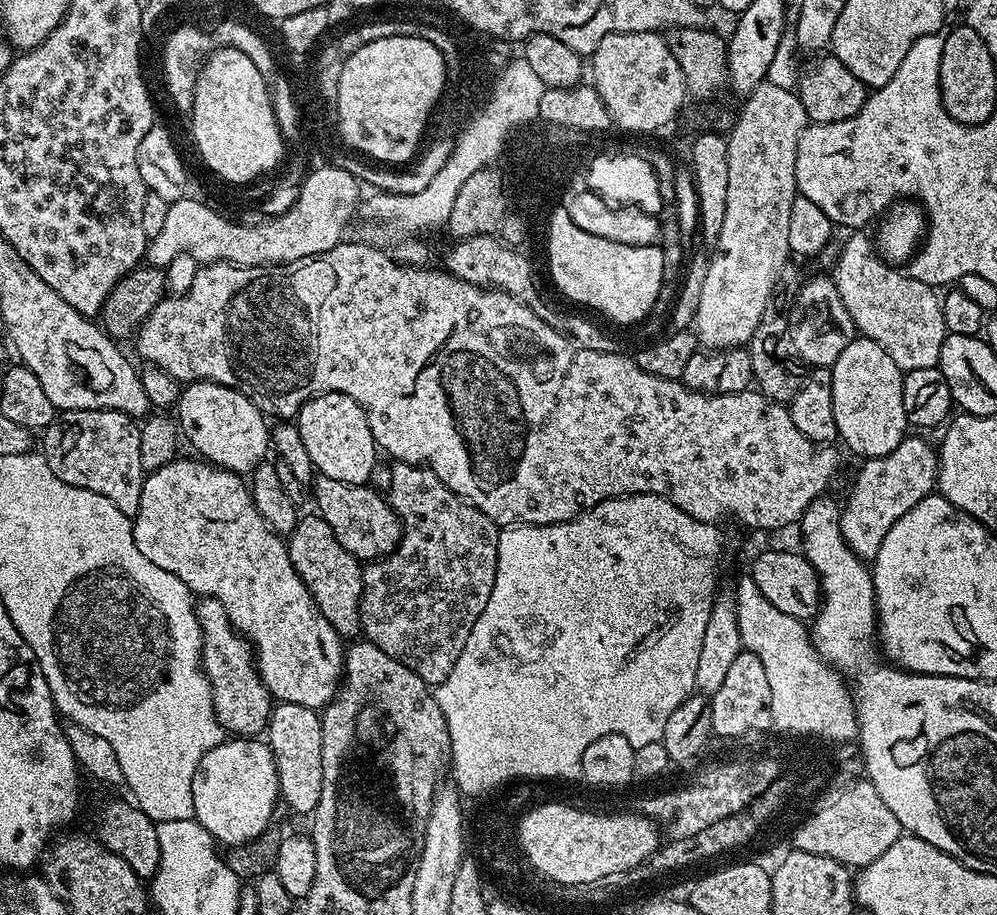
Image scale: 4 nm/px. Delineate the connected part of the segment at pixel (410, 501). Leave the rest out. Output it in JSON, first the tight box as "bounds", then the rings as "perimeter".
{"bounds":[360,462,501,686],"perimeter":[[[396,462],[391,467],[392,477],[386,491],[386,499],[396,512],[396,517],[400,519],[402,535],[400,544],[390,555],[384,557],[383,560],[374,560],[363,565],[360,627],[363,635],[374,646],[378,646],[378,650],[390,654],[390,658],[394,658],[398,662],[402,662],[402,666],[414,670],[414,674],[418,674],[418,678],[422,678],[429,686],[435,686],[446,682],[446,678],[450,678],[450,670],[454,670],[454,662],[458,662],[458,654],[462,654],[462,646],[466,646],[466,638],[470,638],[470,630],[474,626],[474,622],[478,622],[478,614],[482,614],[482,610],[486,610],[486,602],[490,602],[490,590],[494,590],[494,578],[496,577],[498,538],[501,529],[490,518],[486,518],[486,514],[482,514],[482,510],[478,510],[473,504],[469,504],[467,500],[454,494],[454,490],[450,490],[450,486],[446,486],[446,482],[442,482],[438,478],[438,474],[434,474],[426,466]]]}

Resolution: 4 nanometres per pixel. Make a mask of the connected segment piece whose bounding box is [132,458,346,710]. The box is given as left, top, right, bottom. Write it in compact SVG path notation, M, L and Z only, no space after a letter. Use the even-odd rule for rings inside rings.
M175 458L161 469L147 473L142 502L132 520L134 542L154 566L170 570L200 598L222 602L230 622L254 645L254 663L273 701L323 709L336 696L344 674L342 637L320 613L310 590L290 562L288 545L258 514L247 483L239 475L213 467L200 458Z

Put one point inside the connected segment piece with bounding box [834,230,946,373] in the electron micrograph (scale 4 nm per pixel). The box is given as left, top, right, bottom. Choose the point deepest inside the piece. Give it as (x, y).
(904, 316)

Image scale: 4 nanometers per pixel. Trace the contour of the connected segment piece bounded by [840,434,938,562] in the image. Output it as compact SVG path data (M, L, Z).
M908 434L890 454L865 459L861 464L864 465L848 492L848 501L840 508L840 529L846 546L856 557L871 562L878 550L882 550L882 538L890 534L890 526L894 526L910 506L918 506L922 498L933 495L937 487L938 452L923 435Z

